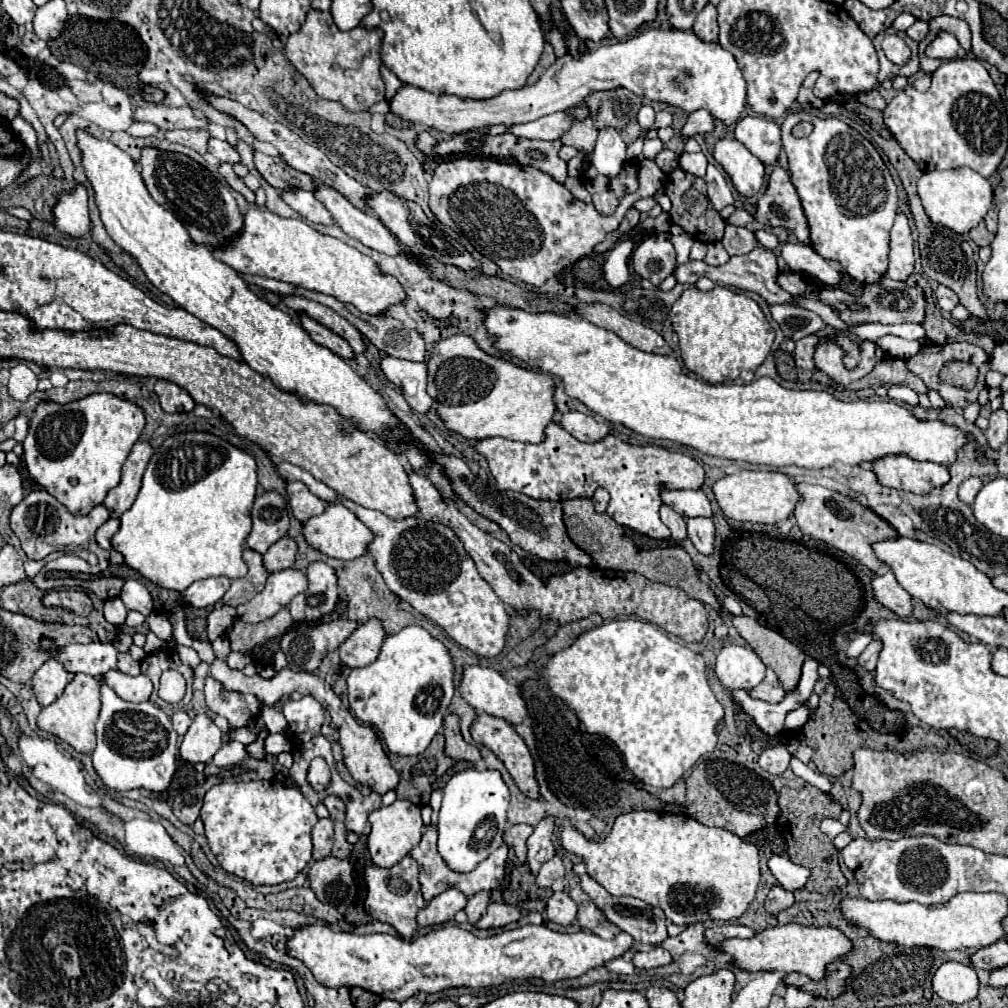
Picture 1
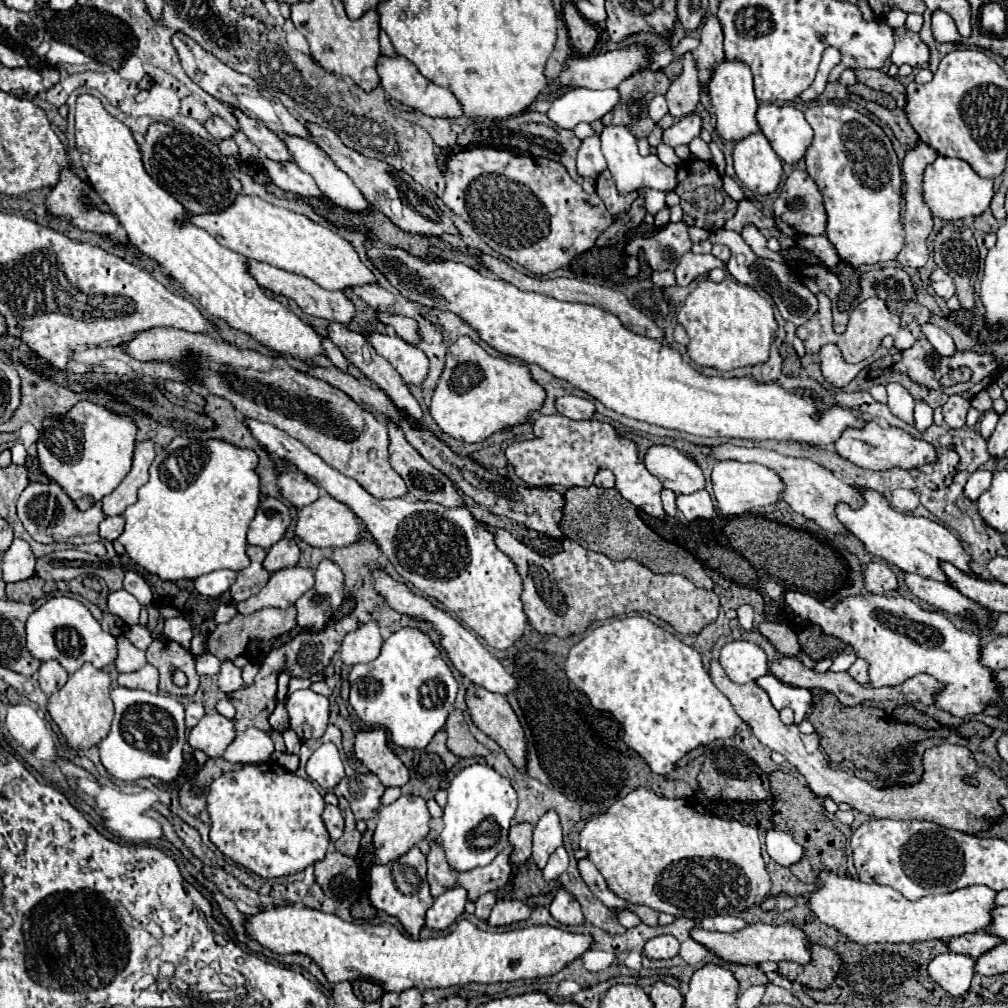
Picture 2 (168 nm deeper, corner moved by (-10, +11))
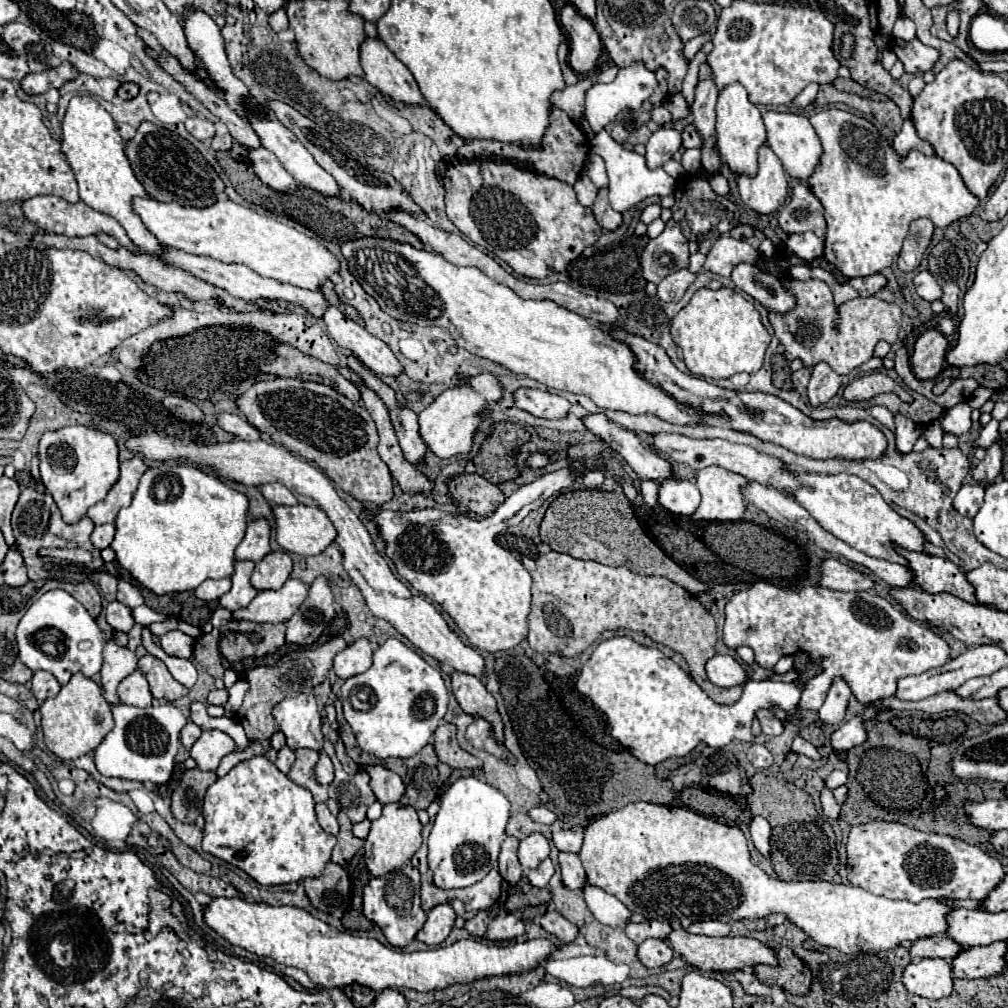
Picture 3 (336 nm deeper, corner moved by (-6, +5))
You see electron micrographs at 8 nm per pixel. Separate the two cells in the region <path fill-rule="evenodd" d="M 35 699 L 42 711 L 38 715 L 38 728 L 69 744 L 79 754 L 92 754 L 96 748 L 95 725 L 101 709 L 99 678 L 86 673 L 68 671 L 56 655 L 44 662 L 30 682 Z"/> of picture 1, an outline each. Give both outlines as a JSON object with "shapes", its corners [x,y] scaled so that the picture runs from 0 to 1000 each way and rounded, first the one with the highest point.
{"shapes":[[[[56,650],[44,657],[31,674],[35,693],[41,701],[54,697],[73,674],[73,667],[67,666],[63,658]]],[[[75,668],[65,680],[62,689],[42,702],[38,709],[38,722],[68,738],[78,748],[91,748],[95,742],[94,719],[100,703],[100,683],[98,673],[85,668]]]]}

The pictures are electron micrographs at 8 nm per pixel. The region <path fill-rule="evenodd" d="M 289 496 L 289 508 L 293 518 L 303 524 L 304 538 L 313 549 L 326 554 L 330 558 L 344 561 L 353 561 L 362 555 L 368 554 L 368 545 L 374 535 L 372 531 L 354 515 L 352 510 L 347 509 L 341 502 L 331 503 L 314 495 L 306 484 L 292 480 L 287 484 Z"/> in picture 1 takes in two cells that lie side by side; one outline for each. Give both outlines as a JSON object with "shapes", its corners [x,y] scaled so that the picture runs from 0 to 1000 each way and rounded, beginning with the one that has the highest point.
{"shapes":[[[[287,477],[285,488],[288,509],[291,514],[296,515],[300,520],[306,518],[309,513],[321,509],[323,503],[327,501],[327,498],[312,491],[299,477]]],[[[338,498],[328,499],[321,509],[309,513],[301,520],[302,534],[311,545],[323,550],[327,554],[341,557],[350,557],[359,551],[365,550],[365,541],[371,531],[369,527],[351,511],[349,506],[344,505]]]]}

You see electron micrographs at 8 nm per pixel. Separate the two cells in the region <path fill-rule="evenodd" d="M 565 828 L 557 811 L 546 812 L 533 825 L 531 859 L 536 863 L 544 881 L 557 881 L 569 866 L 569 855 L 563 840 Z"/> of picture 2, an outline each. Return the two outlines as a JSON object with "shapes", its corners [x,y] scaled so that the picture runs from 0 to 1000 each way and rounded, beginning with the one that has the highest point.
{"shapes":[[[[545,804],[542,806],[532,818],[529,818],[529,829],[528,829],[528,844],[527,852],[532,856],[534,862],[539,862],[546,852],[546,847],[561,837],[559,833],[559,827],[561,821],[558,819],[558,813],[553,805]]],[[[560,837],[546,847],[544,856],[537,862],[540,874],[553,874],[556,868],[563,862],[564,848],[562,840],[562,837]]]]}

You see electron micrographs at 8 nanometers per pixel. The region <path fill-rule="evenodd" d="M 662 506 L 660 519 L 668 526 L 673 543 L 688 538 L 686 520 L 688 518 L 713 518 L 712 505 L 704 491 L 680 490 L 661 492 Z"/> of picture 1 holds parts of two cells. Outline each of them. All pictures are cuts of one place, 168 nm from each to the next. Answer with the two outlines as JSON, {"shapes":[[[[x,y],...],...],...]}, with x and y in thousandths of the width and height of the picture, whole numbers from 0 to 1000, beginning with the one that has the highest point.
{"shapes":[[[[657,486],[656,495],[659,501],[667,503],[667,506],[671,507],[672,510],[677,511],[680,516],[693,513],[705,515],[709,510],[706,507],[706,501],[702,496],[702,493],[700,493],[696,486]]],[[[657,500],[655,504],[655,515],[663,522],[668,539],[675,539],[683,534],[681,516],[677,511],[667,506],[667,503]]]]}

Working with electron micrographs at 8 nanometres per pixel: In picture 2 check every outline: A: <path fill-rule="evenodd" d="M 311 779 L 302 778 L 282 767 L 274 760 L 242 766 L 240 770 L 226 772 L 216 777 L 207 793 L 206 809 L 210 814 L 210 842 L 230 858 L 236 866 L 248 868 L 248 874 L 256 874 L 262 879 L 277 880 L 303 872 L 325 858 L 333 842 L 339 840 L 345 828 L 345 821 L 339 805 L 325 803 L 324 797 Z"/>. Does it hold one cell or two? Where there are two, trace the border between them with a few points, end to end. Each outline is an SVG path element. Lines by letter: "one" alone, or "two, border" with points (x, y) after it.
A: two, border (325, 803), (321, 820), (332, 843)

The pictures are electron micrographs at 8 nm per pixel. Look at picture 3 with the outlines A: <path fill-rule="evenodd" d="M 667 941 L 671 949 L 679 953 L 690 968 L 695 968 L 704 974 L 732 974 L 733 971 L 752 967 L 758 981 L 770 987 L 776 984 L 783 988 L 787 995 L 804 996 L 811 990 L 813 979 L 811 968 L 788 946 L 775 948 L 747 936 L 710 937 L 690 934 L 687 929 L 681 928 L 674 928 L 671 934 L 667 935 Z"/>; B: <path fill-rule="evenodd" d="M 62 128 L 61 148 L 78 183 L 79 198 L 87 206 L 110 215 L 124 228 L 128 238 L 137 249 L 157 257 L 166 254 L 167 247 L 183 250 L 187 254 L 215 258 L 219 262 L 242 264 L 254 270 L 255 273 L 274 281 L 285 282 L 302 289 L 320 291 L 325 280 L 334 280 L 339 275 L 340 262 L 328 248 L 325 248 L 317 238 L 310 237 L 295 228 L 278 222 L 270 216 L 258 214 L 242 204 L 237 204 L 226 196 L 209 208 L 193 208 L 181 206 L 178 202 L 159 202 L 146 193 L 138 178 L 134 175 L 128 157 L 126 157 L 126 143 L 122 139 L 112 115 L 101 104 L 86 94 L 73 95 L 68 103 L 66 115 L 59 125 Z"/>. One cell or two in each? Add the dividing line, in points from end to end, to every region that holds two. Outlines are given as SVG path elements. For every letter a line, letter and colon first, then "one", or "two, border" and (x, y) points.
A: two, border (776, 948), (777, 965), (757, 963), (752, 968)
B: two, border (151, 197), (136, 197), (132, 201), (133, 211), (145, 227), (166, 247)

